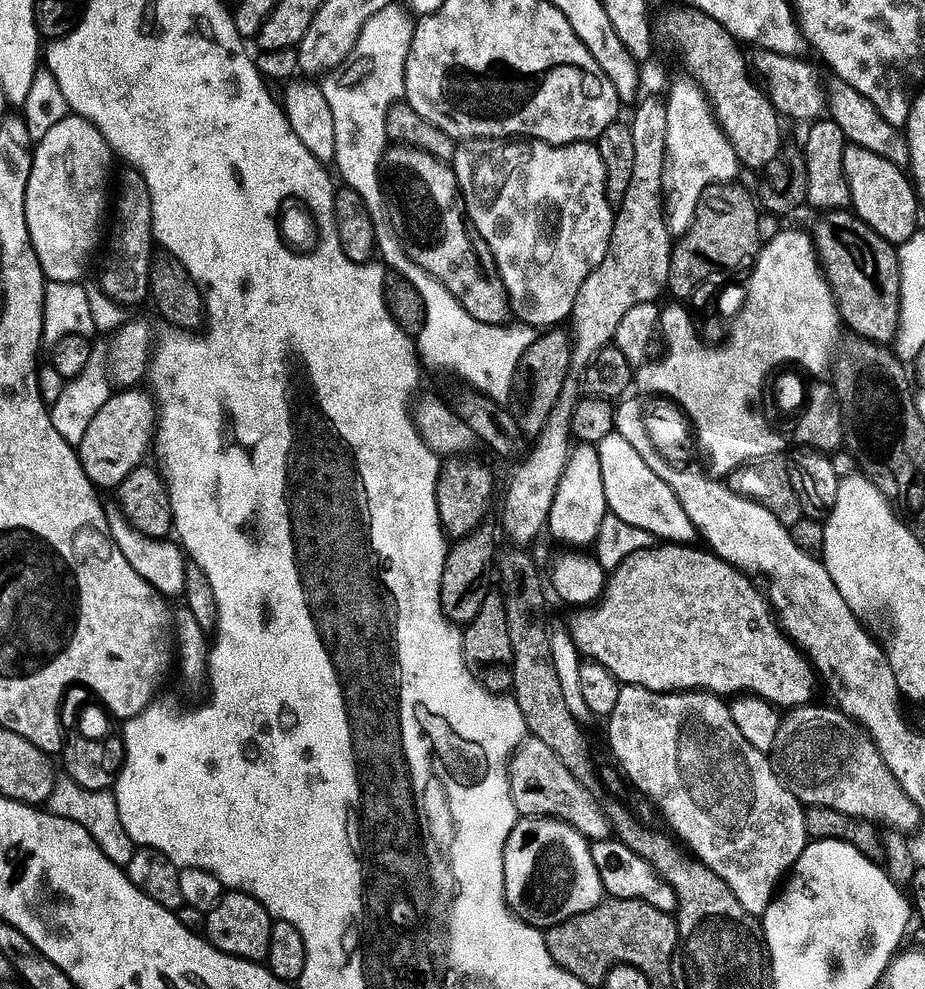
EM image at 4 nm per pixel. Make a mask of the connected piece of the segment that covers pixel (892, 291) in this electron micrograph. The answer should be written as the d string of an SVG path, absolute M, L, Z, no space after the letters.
M850 210L821 213L810 235L816 244L841 321L859 339L891 345L900 328L901 268L899 251Z

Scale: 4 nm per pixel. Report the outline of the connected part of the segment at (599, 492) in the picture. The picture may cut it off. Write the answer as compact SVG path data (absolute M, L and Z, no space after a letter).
M577 443L571 449L568 465L560 479L558 494L554 494L554 506L550 510L547 531L556 540L570 544L576 550L595 545L602 522L609 514L606 502L606 486L602 482L600 450L595 444Z

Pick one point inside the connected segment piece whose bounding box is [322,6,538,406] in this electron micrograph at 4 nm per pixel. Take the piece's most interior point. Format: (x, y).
(361, 94)

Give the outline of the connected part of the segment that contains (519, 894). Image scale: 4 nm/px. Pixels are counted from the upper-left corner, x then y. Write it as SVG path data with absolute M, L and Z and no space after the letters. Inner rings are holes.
M545 816L517 819L504 851L504 897L512 913L523 924L541 930L594 910L604 903L606 893L602 878L598 878L598 866L594 866L592 844L581 832L574 830L574 826L561 820L551 820Z

